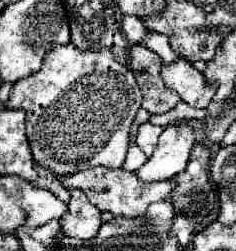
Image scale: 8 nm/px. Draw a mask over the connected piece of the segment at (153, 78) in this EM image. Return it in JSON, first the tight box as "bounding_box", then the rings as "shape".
{"bounding_box":[129,45,181,113],"shape":[[[133,45],[129,49],[129,61],[143,95],[143,109],[149,113],[167,113],[181,101],[179,95],[169,91],[163,83],[159,75],[161,57],[157,53],[143,45]]]}

